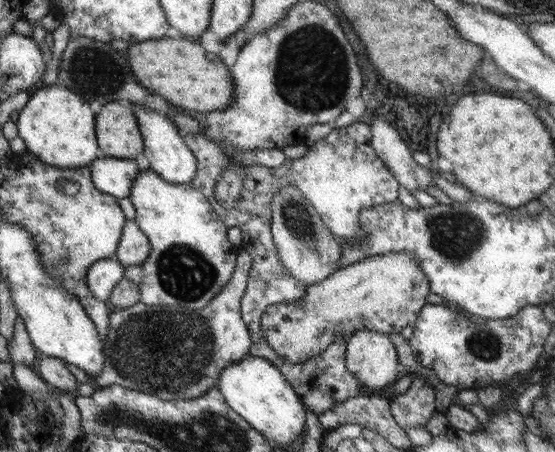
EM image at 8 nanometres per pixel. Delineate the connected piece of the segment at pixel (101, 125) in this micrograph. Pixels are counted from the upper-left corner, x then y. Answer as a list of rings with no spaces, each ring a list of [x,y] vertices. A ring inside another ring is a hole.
[[[111,101],[98,113],[98,145],[105,156],[142,159],[145,141],[133,109]]]

